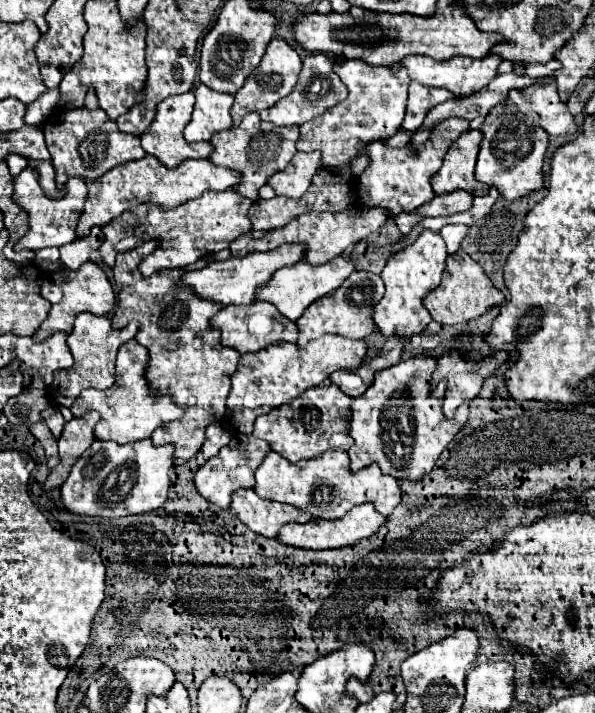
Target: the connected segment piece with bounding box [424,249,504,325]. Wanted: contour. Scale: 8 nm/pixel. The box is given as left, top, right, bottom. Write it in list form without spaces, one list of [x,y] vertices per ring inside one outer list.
[[[462,249],[454,255],[448,255],[448,263],[442,273],[442,283],[424,297],[424,307],[430,311],[432,319],[442,325],[456,325],[470,319],[478,319],[500,303],[504,303],[504,293],[492,285],[484,269]]]

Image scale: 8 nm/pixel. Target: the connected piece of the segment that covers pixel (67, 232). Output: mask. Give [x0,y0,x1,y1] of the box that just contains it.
[14,167,88,249]

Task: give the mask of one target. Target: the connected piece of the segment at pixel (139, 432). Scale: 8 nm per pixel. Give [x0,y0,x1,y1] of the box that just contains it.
[70,339,184,443]

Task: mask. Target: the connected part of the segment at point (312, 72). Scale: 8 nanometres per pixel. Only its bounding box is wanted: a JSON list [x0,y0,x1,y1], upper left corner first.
[260,53,348,125]

